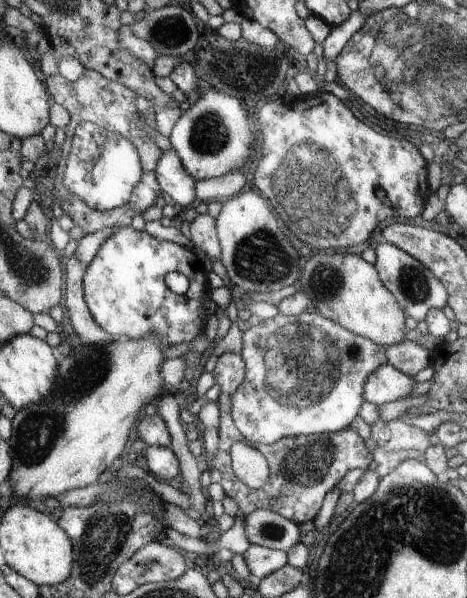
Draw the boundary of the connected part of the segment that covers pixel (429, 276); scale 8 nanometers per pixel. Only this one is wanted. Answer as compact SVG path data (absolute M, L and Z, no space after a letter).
M381 241L381 245L378 245L374 251L377 255L375 267L377 267L379 279L396 296L397 303L404 309L405 315L409 315L419 322L425 319L432 310L445 307L447 288L420 260L385 241Z

